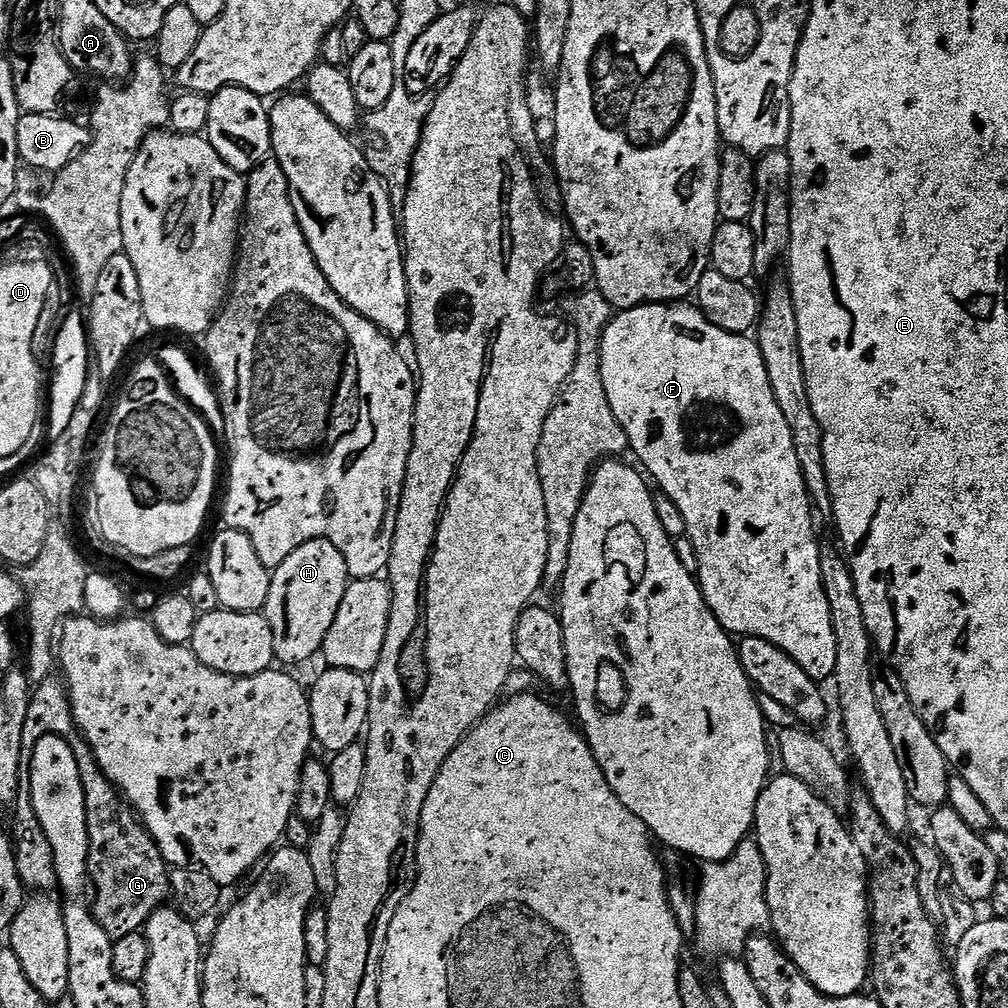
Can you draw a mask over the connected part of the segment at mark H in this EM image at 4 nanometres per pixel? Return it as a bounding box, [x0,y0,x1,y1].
[262,540,349,665]

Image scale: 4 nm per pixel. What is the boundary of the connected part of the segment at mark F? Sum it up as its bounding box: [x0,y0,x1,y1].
[600,302,838,681]

